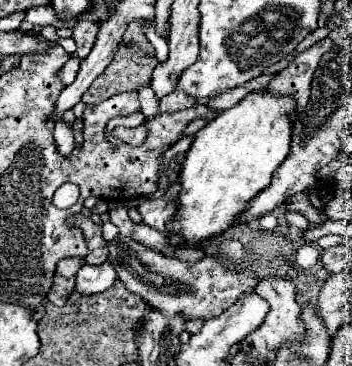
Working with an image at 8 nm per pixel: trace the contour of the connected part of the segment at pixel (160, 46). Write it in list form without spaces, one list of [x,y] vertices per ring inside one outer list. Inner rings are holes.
[[[142,19],[142,22],[146,30],[146,37],[155,49],[155,56],[158,62],[165,62],[169,54],[168,43],[162,37],[156,34],[154,23],[151,21],[149,22],[146,19]]]

